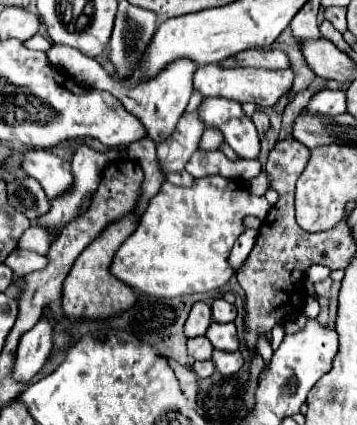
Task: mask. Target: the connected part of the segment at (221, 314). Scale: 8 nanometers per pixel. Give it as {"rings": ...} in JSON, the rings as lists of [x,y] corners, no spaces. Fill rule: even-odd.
{"rings":[[[215,299],[213,305],[211,305],[211,309],[213,309],[213,321],[217,321],[217,323],[229,323],[237,315],[235,305],[227,303],[225,299]]]}

